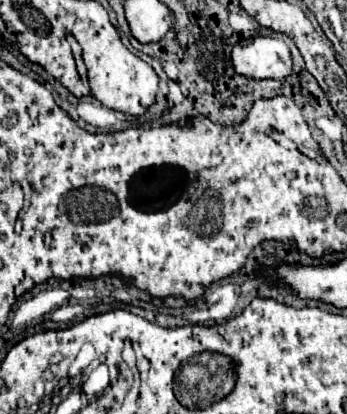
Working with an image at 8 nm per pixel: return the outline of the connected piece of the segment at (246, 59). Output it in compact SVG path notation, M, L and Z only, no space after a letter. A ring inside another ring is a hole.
M254 36L238 42L232 48L232 64L236 74L254 80L284 80L292 74L288 46L270 36Z

